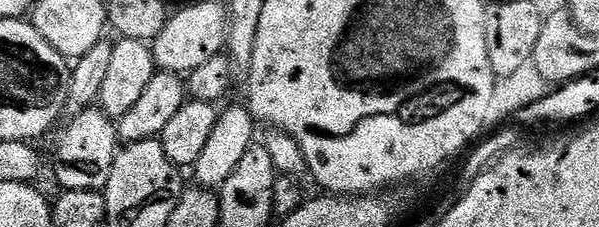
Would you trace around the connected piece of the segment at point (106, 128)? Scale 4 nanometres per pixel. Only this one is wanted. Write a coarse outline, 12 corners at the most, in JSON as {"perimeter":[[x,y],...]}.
{"perimeter":[[74,116],[57,145],[62,190],[104,190],[119,152],[114,118]]}

